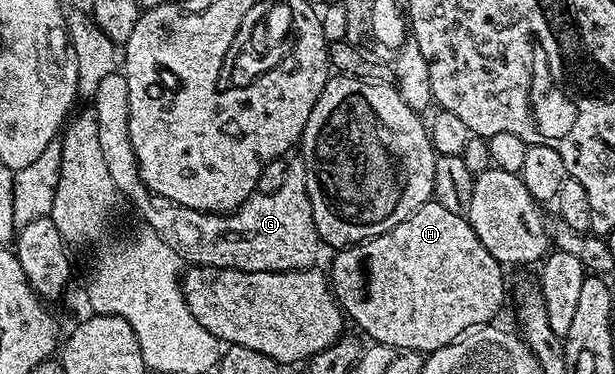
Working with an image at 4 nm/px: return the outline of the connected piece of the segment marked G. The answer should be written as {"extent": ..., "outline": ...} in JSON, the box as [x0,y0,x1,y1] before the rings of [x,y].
{"extent":[92,71,320,272],"outline":[[[115,71],[106,78],[100,80],[100,84],[96,86],[96,92],[92,97],[92,111],[94,113],[94,121],[96,126],[100,130],[100,147],[104,154],[104,162],[108,165],[108,171],[112,174],[112,182],[118,187],[119,193],[123,197],[126,196],[134,203],[136,211],[142,215],[141,223],[145,227],[151,228],[158,232],[158,237],[164,242],[168,242],[168,246],[172,246],[172,250],[176,250],[176,254],[180,254],[183,261],[189,262],[194,266],[201,266],[203,268],[235,268],[241,272],[301,272],[303,270],[310,270],[315,267],[314,259],[318,256],[318,248],[320,249],[320,241],[318,238],[318,231],[316,230],[316,222],[312,218],[312,202],[308,198],[308,186],[306,185],[306,171],[304,170],[304,162],[300,158],[291,159],[286,165],[286,177],[284,183],[280,186],[280,190],[272,190],[272,194],[264,194],[258,192],[255,195],[250,196],[240,205],[234,212],[201,212],[200,210],[192,210],[188,206],[183,204],[177,204],[172,202],[168,198],[163,196],[157,196],[155,192],[150,191],[147,188],[146,183],[142,180],[142,175],[138,169],[138,163],[136,162],[136,154],[132,150],[132,142],[128,138],[128,82],[125,75],[121,71]]]}

